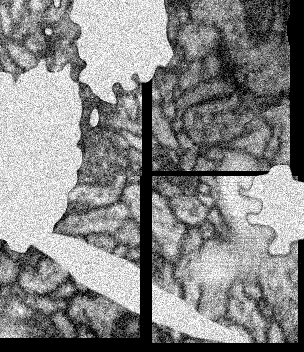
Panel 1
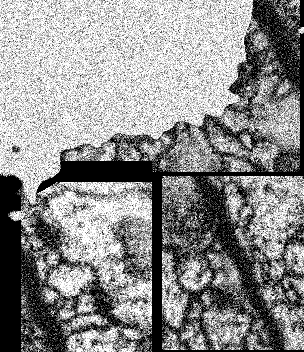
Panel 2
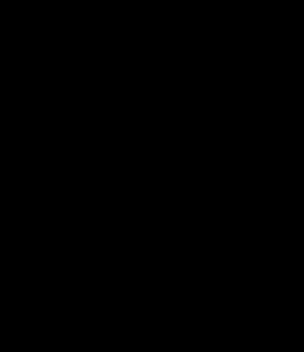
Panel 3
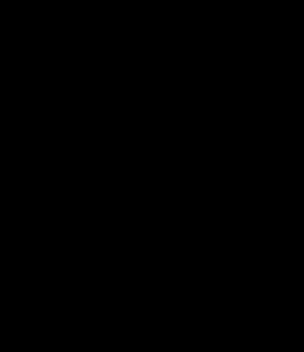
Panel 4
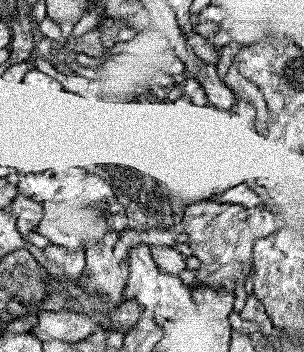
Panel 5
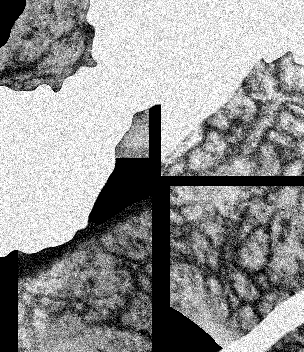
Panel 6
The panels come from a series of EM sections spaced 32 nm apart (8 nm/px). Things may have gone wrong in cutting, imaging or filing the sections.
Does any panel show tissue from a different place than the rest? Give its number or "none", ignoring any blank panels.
none

